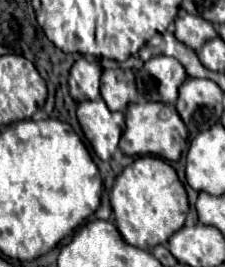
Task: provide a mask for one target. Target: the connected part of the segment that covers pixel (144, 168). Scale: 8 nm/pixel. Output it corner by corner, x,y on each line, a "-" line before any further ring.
141,156
117,176
111,190
111,208
123,240
135,248
151,250
157,244
165,246
169,236
183,228
189,202
185,186
167,162
155,156

